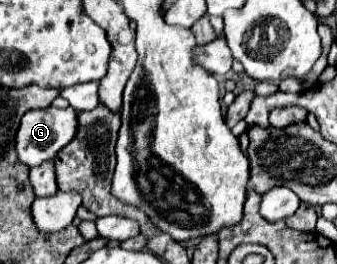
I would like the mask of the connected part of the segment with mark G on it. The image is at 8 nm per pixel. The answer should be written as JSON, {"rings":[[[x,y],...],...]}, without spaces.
{"rings":[[[46,107],[46,109],[34,109],[24,113],[18,133],[16,133],[16,153],[18,161],[26,167],[36,167],[42,165],[48,159],[54,159],[56,153],[72,141],[76,133],[76,111],[72,107],[68,109],[56,109],[56,107]]]}

